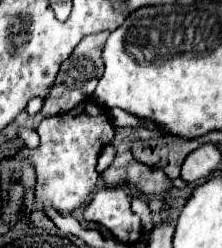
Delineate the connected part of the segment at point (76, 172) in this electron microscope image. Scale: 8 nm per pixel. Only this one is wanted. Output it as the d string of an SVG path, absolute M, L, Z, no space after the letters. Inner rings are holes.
M85 100L77 108L59 116L45 118L37 128L41 146L37 150L23 148L17 152L17 160L31 160L37 172L35 208L43 210L45 200L51 202L59 212L73 212L75 208L83 206L95 192L95 182L99 178L95 172L97 156L101 154L103 146L113 140L113 132L115 126L111 124L107 110L103 110L93 100Z

